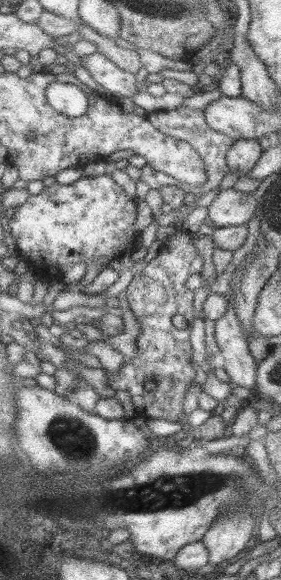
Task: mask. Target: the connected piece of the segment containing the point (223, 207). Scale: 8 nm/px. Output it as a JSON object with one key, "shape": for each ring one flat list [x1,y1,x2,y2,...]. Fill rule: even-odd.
{"shape":[[232,187,220,190,208,207,207,222,213,227,246,225,258,207,253,194,237,192]]}

